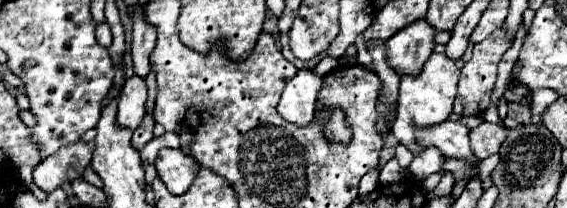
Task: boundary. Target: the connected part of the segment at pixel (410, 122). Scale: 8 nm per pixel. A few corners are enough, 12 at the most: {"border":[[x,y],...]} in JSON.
{"border":[[432,53],[420,75],[400,75],[392,135],[414,143],[414,129],[446,121],[460,69]]}

